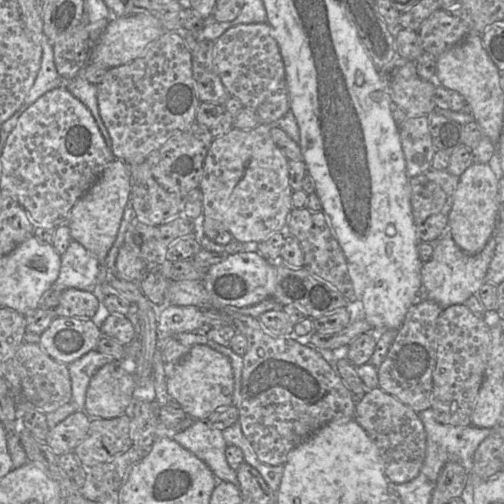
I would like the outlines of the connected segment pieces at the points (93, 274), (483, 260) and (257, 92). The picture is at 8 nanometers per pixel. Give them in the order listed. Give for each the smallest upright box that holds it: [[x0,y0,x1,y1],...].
[[50,240,99,293],[421,220,496,309],[213,23,290,125]]

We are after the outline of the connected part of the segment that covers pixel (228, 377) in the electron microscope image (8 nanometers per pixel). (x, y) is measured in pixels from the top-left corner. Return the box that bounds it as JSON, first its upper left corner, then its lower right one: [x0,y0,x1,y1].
[164,345,234,421]

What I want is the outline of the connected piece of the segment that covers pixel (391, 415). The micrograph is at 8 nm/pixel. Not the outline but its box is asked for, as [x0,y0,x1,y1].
[354,387,426,484]

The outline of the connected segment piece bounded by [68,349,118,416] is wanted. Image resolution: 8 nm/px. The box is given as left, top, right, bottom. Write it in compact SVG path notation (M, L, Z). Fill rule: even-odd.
M93 349L81 358L68 364L72 389L70 402L76 407L77 411L82 411L89 416L85 410L85 399L90 380L103 365L112 361L118 360Z

